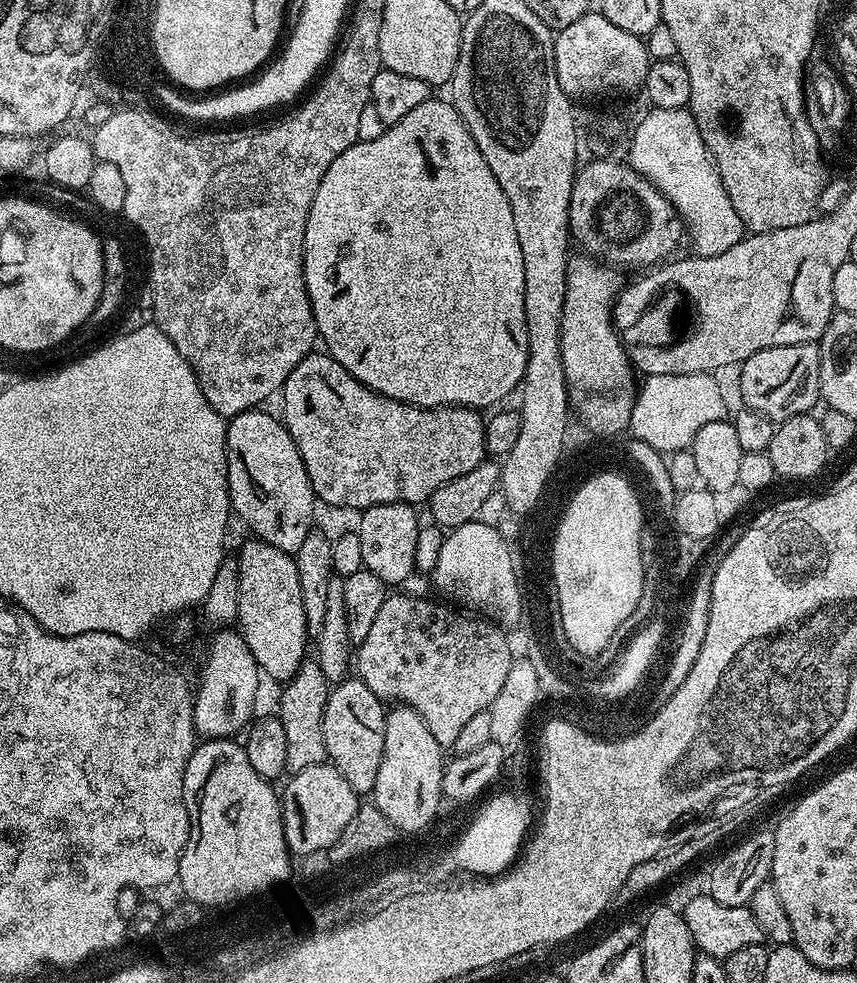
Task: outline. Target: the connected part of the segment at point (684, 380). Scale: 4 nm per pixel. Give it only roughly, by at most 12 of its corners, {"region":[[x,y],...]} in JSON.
{"region":[[711,373],[649,375],[633,401],[635,439],[688,448],[727,417]]}

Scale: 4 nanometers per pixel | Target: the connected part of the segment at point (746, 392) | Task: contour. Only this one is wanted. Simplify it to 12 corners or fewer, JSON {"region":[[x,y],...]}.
{"region":[[816,344],[774,346],[739,365],[743,407],[779,422],[813,411]]}

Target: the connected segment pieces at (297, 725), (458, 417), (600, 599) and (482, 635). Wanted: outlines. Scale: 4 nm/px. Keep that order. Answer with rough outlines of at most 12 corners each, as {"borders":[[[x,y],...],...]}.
{"borders":[[[308,658],[283,688],[286,769],[328,760],[330,685]],[[324,350],[282,389],[321,505],[420,506],[486,459],[477,409],[419,408]],[[590,478],[555,529],[559,627],[609,646],[642,598],[646,513]],[[385,595],[354,668],[441,746],[513,667],[495,623]]]}

